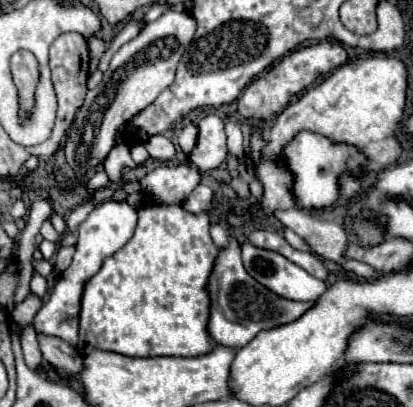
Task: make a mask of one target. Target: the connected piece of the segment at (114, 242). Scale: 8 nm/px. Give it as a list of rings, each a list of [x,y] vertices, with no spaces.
[[[106,201],[100,207],[96,207],[88,219],[80,225],[78,229],[78,243],[76,243],[76,253],[70,263],[70,267],[58,277],[56,287],[50,293],[48,303],[42,305],[42,309],[34,317],[34,327],[38,333],[44,335],[54,335],[64,339],[70,345],[76,345],[78,341],[78,313],[80,313],[80,297],[84,283],[100,269],[102,261],[122,249],[130,237],[134,235],[136,229],[136,209],[130,207],[128,203],[118,203],[118,201]]]

